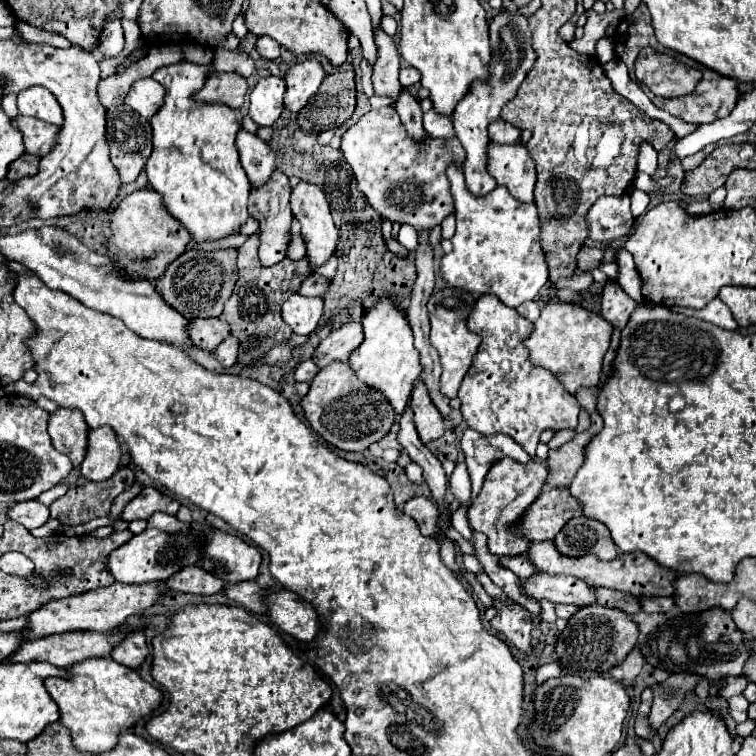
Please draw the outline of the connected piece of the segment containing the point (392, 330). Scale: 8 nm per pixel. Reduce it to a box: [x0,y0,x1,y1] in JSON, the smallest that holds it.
[350,292,424,412]

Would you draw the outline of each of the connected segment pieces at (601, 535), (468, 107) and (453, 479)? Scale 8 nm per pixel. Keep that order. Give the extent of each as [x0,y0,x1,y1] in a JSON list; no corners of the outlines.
[[554,516,618,560],[452,10,536,196],[450,462,470,502]]

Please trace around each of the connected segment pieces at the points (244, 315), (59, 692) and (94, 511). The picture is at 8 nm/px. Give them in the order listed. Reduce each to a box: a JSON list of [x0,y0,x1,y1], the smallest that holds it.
[[224,234,310,362],[46,658,164,754],[50,466,134,526]]

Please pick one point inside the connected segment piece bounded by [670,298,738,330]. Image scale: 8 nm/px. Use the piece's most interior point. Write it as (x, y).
(717, 312)

